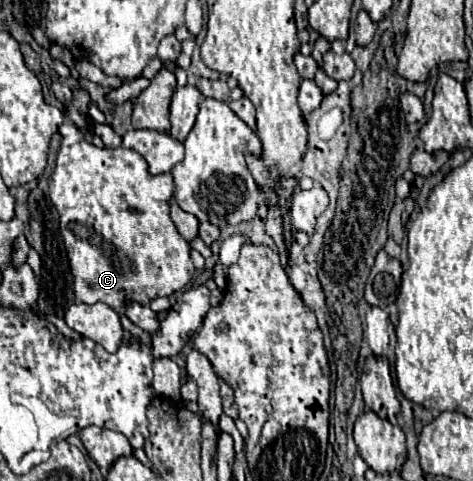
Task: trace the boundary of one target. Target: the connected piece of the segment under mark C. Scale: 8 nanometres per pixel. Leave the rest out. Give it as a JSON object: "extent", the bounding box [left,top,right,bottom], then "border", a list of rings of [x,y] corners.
{"extent":[50,120,194,314],"border":[[[66,120],[60,128],[62,144],[56,168],[50,176],[50,200],[60,216],[60,234],[74,276],[76,302],[104,302],[118,314],[124,314],[128,300],[148,306],[158,296],[170,296],[182,290],[194,274],[190,244],[178,234],[170,220],[170,198],[174,196],[172,174],[150,174],[146,160],[128,148],[96,148],[84,140],[80,130]]]}

